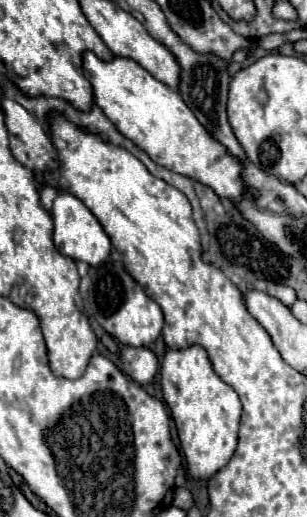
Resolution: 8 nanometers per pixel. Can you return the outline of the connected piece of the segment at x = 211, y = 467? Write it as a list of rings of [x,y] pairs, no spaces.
[[[201,346],[169,350],[165,354],[161,364],[161,388],[177,426],[189,476],[209,482],[209,478],[213,478],[235,454],[241,418],[241,402],[237,392],[213,372],[207,352]]]

